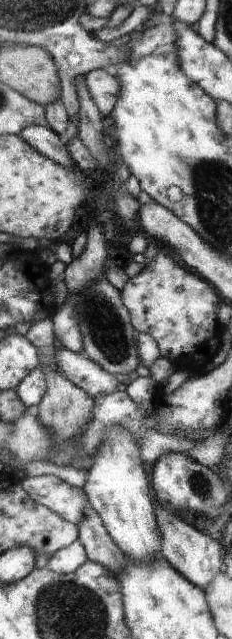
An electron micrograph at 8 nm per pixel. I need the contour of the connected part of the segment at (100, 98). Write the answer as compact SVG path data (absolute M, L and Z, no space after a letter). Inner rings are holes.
M101 69L92 70L85 75L85 85L87 85L87 91L89 91L89 95L102 117L111 115L115 103L119 99L119 89L121 89L113 72Z

